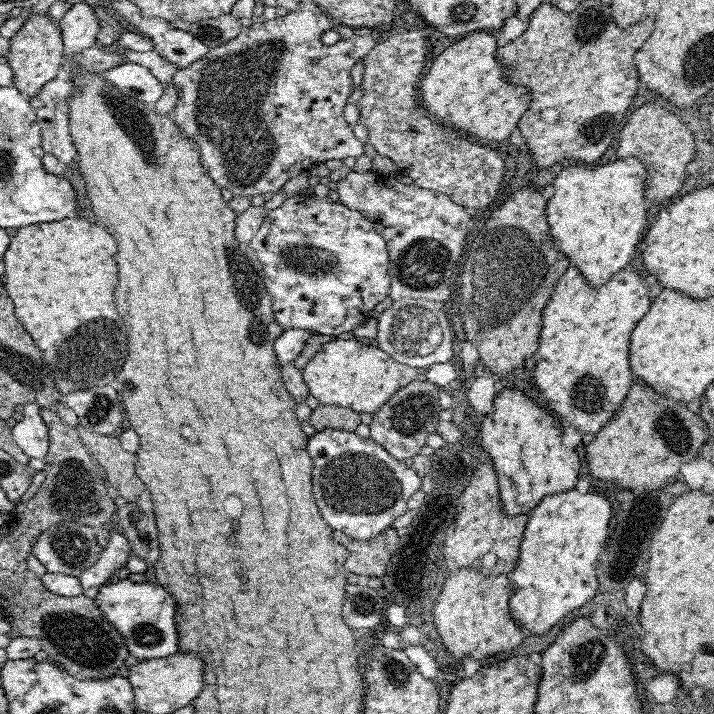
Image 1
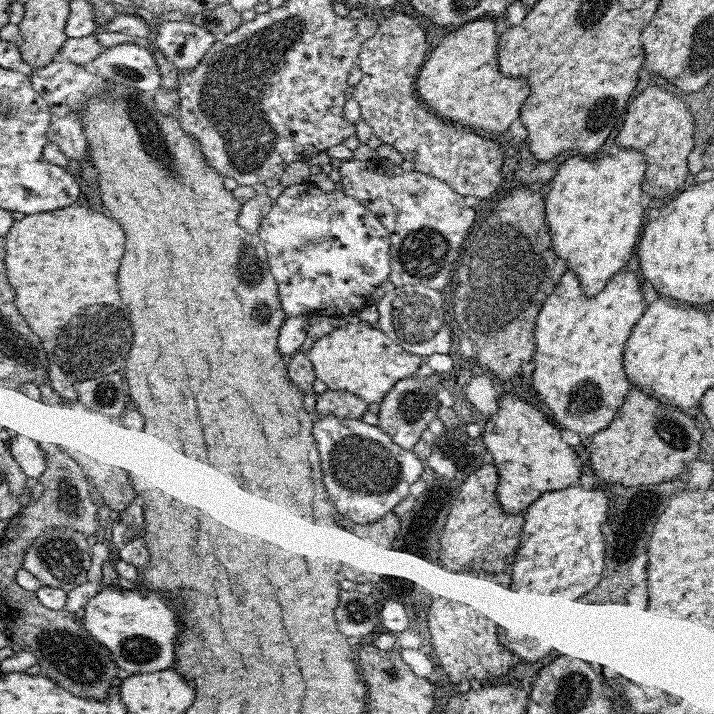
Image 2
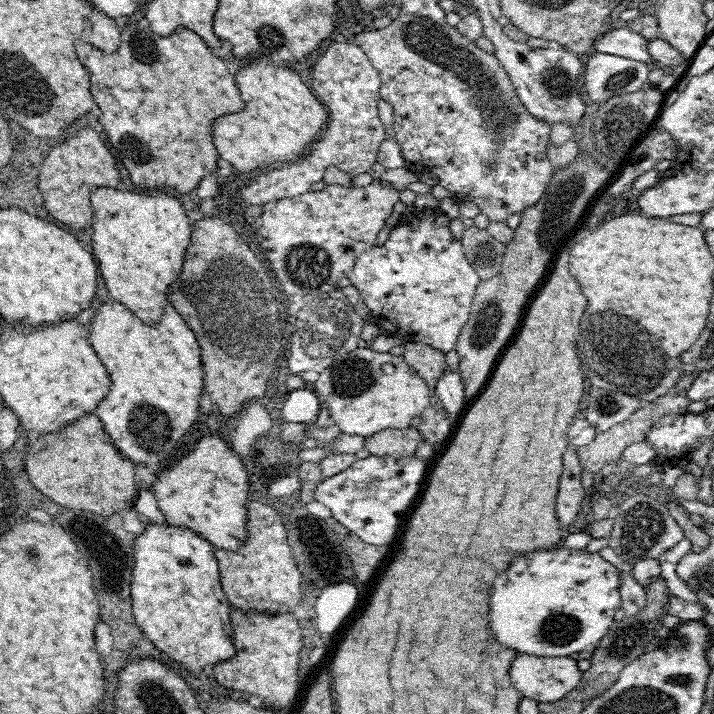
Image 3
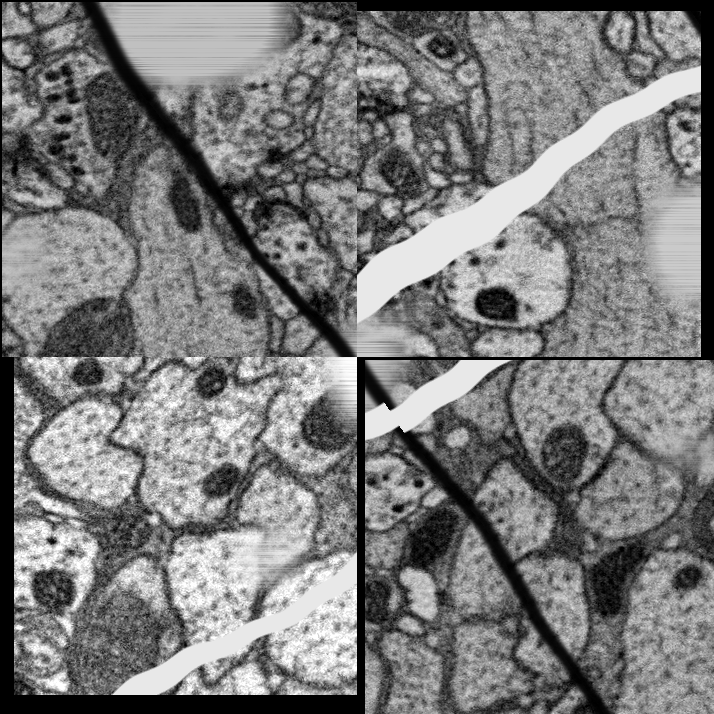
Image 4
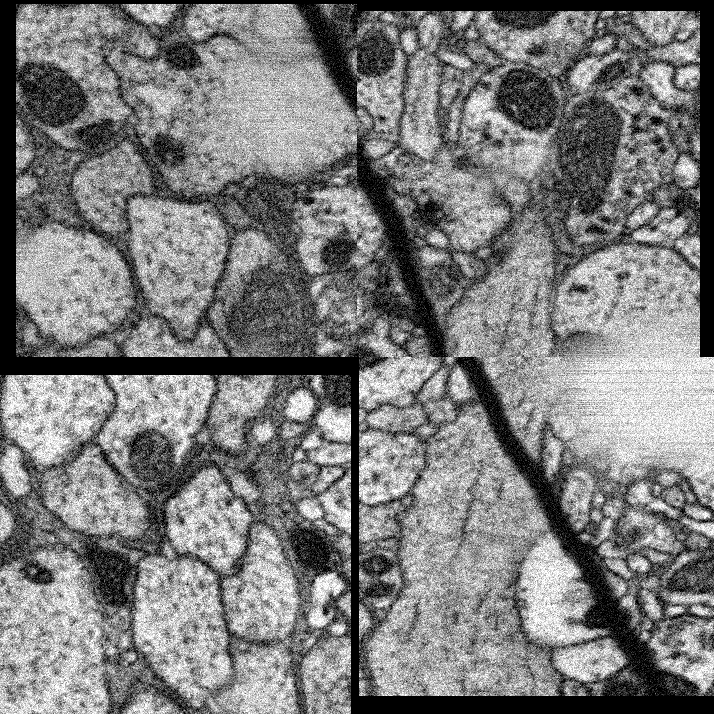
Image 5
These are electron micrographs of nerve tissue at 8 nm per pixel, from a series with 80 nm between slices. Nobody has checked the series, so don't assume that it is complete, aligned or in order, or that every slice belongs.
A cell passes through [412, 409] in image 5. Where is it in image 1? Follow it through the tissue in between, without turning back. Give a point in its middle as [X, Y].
[325, 417]

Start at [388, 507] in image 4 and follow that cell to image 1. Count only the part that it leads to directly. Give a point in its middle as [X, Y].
[359, 489]

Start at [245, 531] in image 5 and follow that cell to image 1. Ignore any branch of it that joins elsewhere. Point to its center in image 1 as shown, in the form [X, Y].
[523, 441]

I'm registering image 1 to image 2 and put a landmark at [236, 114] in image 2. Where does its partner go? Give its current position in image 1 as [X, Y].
[231, 127]

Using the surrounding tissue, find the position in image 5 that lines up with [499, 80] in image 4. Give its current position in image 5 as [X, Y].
[535, 437]

